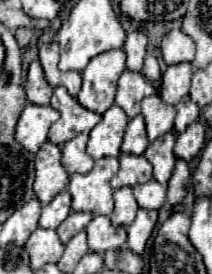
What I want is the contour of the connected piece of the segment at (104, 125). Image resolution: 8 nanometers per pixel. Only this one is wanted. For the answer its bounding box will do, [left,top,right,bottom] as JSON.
[87,106,129,158]

